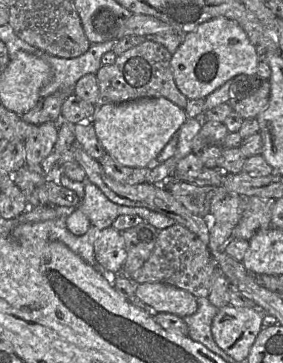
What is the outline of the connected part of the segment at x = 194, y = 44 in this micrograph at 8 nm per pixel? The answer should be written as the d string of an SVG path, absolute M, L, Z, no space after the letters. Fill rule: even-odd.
M216 17L183 35L182 43L172 54L170 67L174 82L183 95L190 100L204 99L236 76L256 77L259 57L260 52L250 42L246 32L235 21L225 17Z

